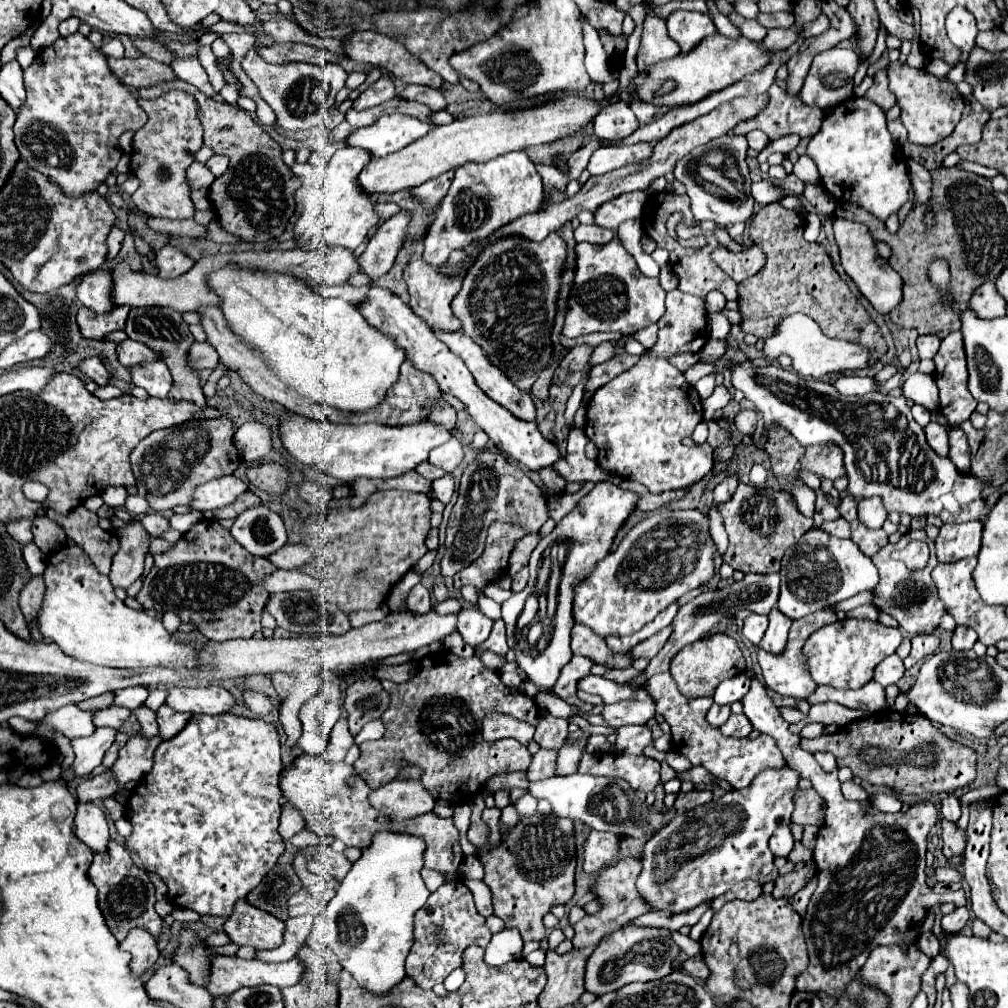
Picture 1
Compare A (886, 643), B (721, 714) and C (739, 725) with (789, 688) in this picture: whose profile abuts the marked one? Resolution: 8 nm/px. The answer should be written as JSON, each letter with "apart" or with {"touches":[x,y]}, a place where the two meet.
{"A":{"touches":[803,655]},"B":"apart","C":"apart"}

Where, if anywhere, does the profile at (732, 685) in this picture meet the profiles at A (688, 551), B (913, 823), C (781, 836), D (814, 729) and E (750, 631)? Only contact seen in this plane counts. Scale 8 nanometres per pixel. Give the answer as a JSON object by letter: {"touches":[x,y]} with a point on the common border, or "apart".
{"A":"apart","B":{"touches":[748,690]},"C":"apart","D":"apart","E":"apart"}

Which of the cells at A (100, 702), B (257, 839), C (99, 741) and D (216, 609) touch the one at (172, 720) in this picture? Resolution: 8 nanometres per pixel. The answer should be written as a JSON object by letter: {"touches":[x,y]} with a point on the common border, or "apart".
{"A":"apart","B":{"touches":[179,731]},"C":"apart","D":"apart"}

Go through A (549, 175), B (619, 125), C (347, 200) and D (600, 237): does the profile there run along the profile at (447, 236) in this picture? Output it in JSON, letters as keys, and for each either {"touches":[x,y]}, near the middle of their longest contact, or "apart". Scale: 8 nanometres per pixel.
{"A":{"touches":[539,175]},"B":"apart","C":"apart","D":"apart"}

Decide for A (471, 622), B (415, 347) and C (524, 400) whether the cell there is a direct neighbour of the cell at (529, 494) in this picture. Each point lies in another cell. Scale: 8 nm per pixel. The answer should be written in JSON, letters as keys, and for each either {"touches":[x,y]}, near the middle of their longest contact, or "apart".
{"A":"apart","B":{"touches":[509,458]},"C":"apart"}

